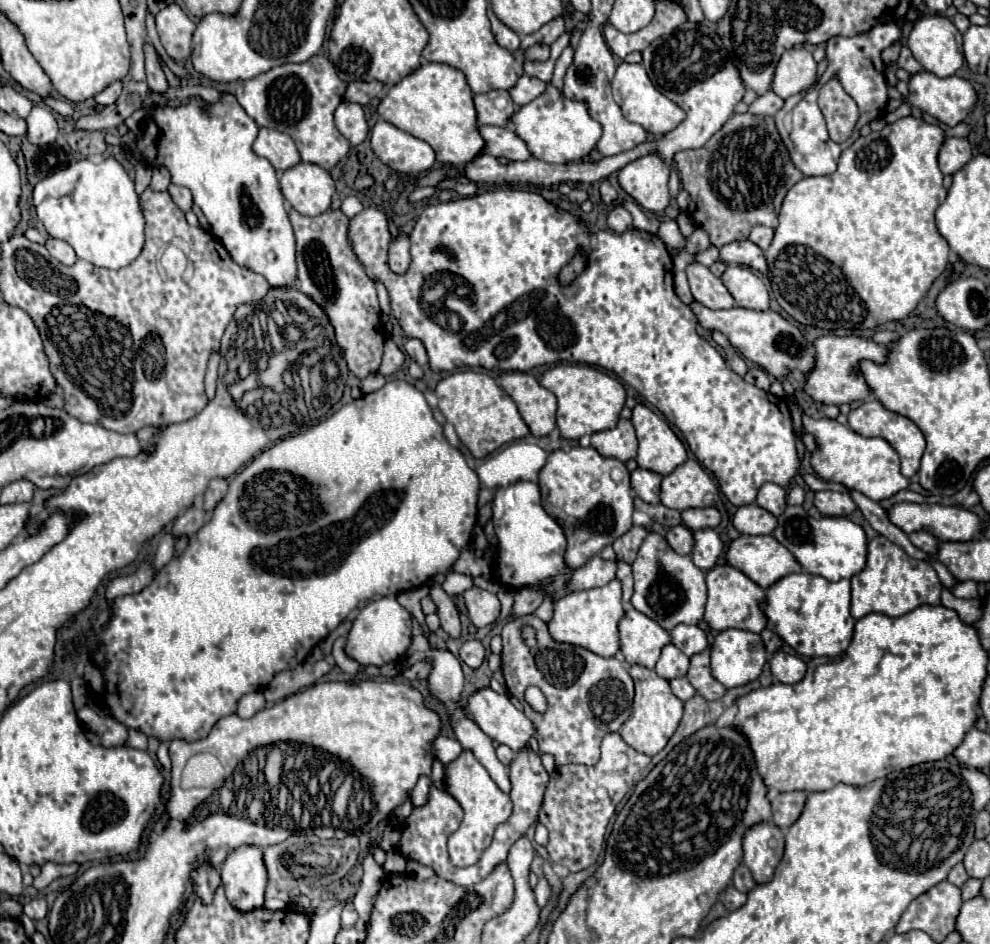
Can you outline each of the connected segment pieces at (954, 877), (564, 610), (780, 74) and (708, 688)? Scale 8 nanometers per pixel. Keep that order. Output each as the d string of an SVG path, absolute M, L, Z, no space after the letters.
M962 863L954 865L954 867L952 867L952 871L948 873L948 881L950 881L952 885L956 885L956 887L964 885L964 881L966 881L966 879L968 879L968 875L966 875L966 871L964 871L964 865L962 865Z
M614 579L604 587L586 589L586 591L572 591L554 603L554 615L548 621L548 631L554 641L570 643L584 647L596 655L612 657L620 649L618 639L618 621L624 617L622 609L622 587Z
M794 47L786 51L776 67L772 91L788 99L804 89L808 89L816 81L816 61L806 47Z
M710 647L694 657L690 657L690 667L686 673L688 681L696 689L696 693L708 701L722 697L726 693L726 687L720 685L712 673L710 673Z

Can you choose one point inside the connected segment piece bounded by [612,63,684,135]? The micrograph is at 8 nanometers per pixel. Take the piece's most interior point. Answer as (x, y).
(640, 101)

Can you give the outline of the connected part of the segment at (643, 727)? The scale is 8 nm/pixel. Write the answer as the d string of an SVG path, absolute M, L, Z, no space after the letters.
M632 665L630 669L630 677L634 679L636 685L636 697L632 703L632 715L630 719L622 725L620 735L622 739L636 749L638 753L644 755L656 755L658 751L662 751L668 743L668 739L674 735L674 731L678 729L678 723L682 719L682 709L684 703L670 691L670 685L666 679L658 677L652 669L648 667L640 667L640 665Z

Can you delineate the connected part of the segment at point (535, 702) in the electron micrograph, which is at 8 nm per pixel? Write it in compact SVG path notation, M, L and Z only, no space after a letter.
M530 687L525 692L525 699L528 704L540 713L543 713L547 709L547 701L544 694L537 687Z

